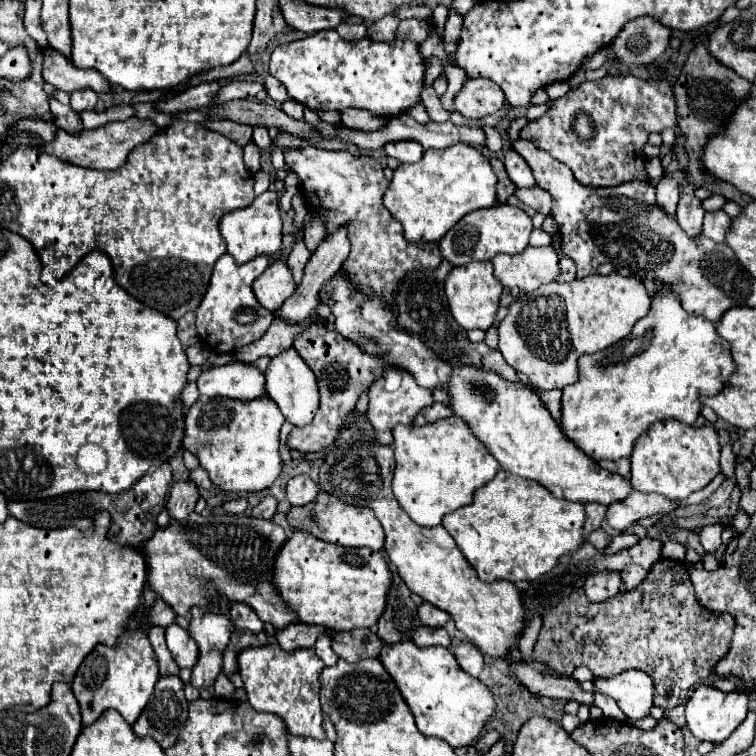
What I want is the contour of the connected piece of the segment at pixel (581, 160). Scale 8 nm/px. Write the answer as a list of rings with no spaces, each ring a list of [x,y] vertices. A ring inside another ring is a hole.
[[[606,75],[600,81],[582,83],[578,89],[566,93],[564,97],[552,101],[548,113],[540,119],[530,121],[520,137],[532,141],[536,147],[548,151],[558,161],[566,163],[574,177],[588,187],[616,187],[626,181],[648,181],[648,173],[644,169],[644,153],[642,147],[648,141],[650,133],[662,133],[664,129],[676,127],[676,101],[670,83],[660,81],[642,81],[636,77],[624,75]]]

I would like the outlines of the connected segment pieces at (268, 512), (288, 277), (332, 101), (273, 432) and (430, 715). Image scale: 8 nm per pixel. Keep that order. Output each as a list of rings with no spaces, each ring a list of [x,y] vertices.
[[[266,495],[252,511],[252,517],[260,517],[260,519],[272,519],[278,507],[278,499],[272,495]]]
[[[284,261],[272,263],[256,281],[254,295],[262,307],[268,311],[276,311],[292,293],[296,291],[296,283],[290,267]]]
[[[330,29],[276,47],[270,57],[270,75],[286,87],[294,101],[308,109],[344,111],[356,107],[390,119],[420,103],[426,65],[418,45],[412,41],[378,43],[364,37],[348,43]]]
[[[198,397],[198,401],[186,413],[184,447],[196,447],[194,455],[198,457],[200,465],[208,471],[210,481],[222,491],[262,491],[270,487],[282,471],[282,423],[284,415],[270,397],[258,397],[254,401]]]
[[[412,641],[384,645],[380,661],[396,681],[402,697],[406,699],[418,729],[424,735],[444,739],[450,747],[464,747],[476,741],[488,721],[496,715],[492,691],[476,677],[460,671],[454,655],[446,647],[416,647]]]

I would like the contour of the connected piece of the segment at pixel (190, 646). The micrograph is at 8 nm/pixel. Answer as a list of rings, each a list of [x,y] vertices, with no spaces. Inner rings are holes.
[[[168,625],[166,627],[166,643],[168,649],[174,657],[174,661],[178,663],[178,667],[194,667],[196,659],[198,659],[198,645],[196,641],[188,635],[186,629],[182,629],[180,625]]]

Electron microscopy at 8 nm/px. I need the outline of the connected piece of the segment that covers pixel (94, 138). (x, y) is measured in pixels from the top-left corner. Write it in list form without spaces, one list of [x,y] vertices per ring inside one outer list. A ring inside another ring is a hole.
[[[130,117],[126,121],[112,121],[98,129],[92,129],[92,131],[84,129],[78,135],[70,135],[70,133],[58,129],[56,139],[52,143],[44,145],[42,151],[56,155],[58,159],[62,159],[66,163],[88,167],[88,169],[118,169],[126,163],[126,157],[134,147],[150,141],[158,131],[160,129],[156,127],[156,123],[152,119],[138,119],[138,117]]]

